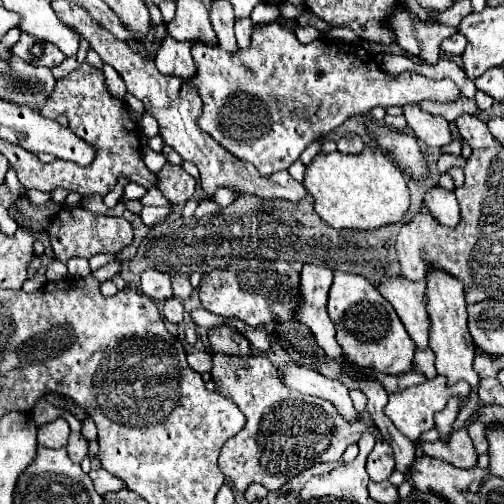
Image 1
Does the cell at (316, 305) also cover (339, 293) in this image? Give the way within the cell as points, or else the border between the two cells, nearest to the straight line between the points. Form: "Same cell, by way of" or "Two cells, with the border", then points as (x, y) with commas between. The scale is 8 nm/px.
Two cells, with the border (334, 271), (333, 284), (328, 294), (327, 309), (336, 327), (336, 340), (345, 352), (345, 357)

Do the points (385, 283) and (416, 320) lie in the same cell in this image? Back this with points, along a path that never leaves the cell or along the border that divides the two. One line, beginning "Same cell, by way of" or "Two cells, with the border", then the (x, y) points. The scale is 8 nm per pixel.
Same cell, by way of (408, 300)

